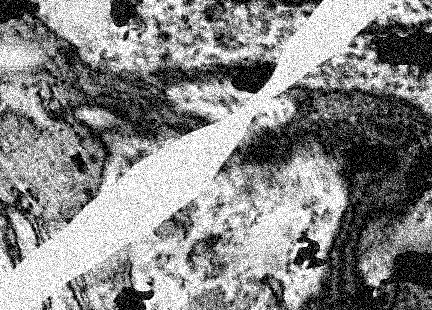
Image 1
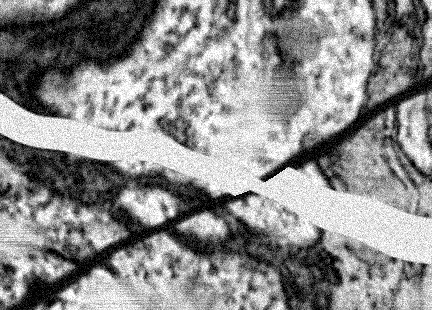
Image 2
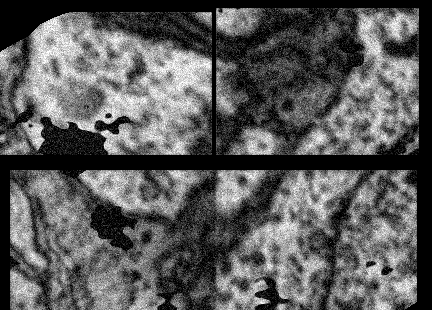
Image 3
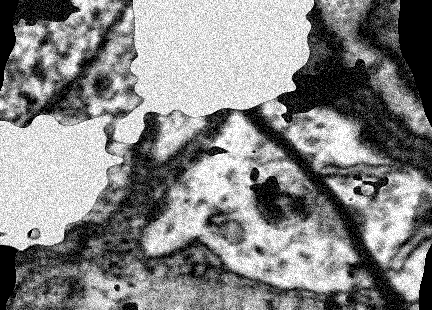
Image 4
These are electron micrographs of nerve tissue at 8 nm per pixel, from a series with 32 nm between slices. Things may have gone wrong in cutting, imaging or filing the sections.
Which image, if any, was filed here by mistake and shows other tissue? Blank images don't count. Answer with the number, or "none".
none

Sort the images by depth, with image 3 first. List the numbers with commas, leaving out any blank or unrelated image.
3, 1, 4, 2

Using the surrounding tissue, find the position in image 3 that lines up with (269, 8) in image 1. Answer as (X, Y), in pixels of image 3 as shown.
(342, 195)

